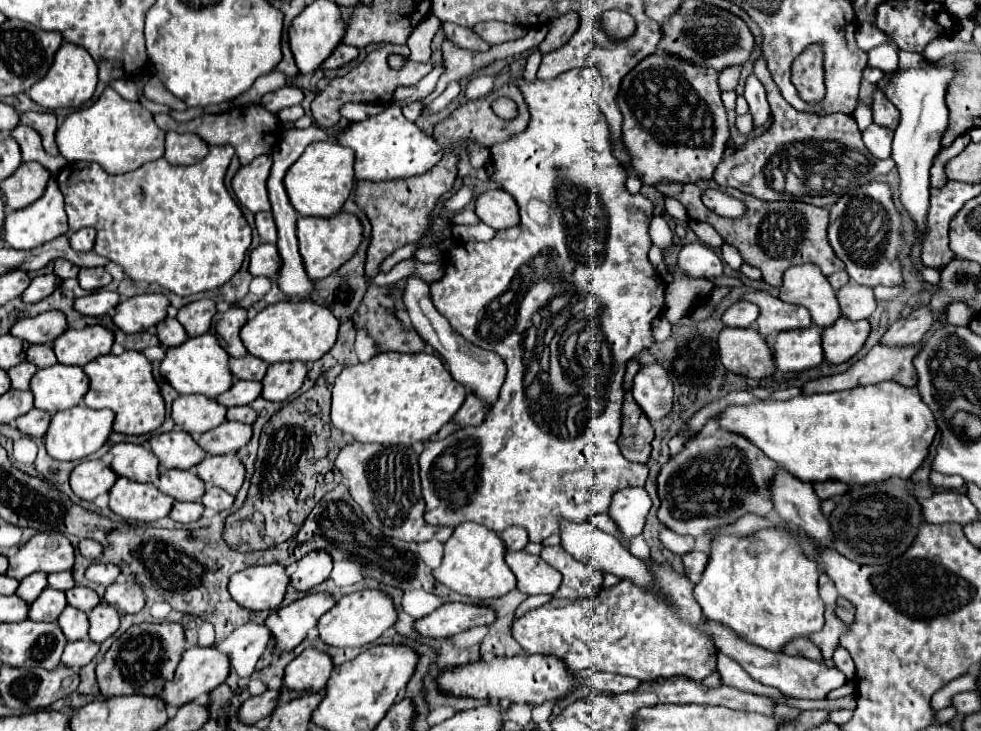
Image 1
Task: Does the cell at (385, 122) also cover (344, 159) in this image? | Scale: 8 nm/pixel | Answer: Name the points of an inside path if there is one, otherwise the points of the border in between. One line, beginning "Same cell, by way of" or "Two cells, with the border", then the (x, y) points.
Two cells, with the border (337, 141), (338, 145), (345, 146), (345, 148), (351, 149), (353, 150), (353, 152), (355, 152), (356, 160), (354, 167), (354, 175), (356, 179)

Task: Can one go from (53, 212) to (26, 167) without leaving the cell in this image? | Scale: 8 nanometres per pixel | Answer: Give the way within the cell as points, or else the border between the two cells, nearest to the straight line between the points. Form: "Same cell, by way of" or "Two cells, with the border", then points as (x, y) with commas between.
Two cells, with the border (8, 211), (20, 210), (38, 201), (45, 193), (48, 181), (52, 175)

